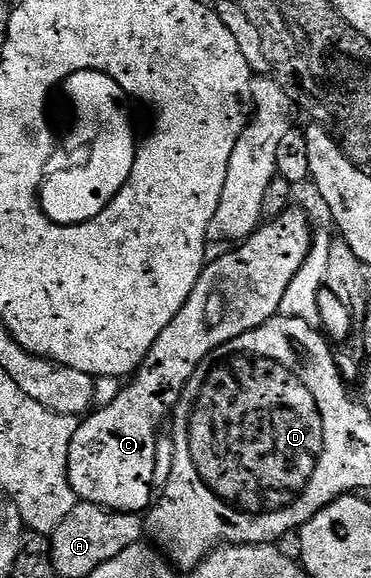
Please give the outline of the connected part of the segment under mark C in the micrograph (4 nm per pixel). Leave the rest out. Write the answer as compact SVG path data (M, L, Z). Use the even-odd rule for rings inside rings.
M292 209L281 217L264 222L225 257L212 259L204 266L193 293L189 293L189 301L185 301L181 313L165 325L161 337L153 341L143 359L143 366L134 372L132 383L112 403L92 410L80 422L77 433L73 433L73 441L69 445L69 485L76 500L104 507L107 511L128 513L143 513L152 506L151 490L155 487L155 466L159 463L159 422L163 414L166 411L168 414L177 405L189 377L193 377L197 365L201 365L209 353L279 314L281 297L285 297L289 281L297 277L311 251L312 242L313 230L306 213Z

